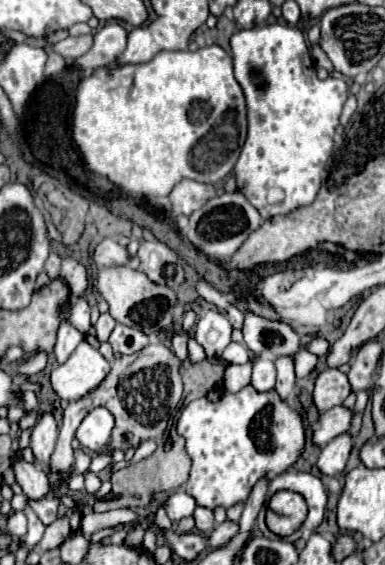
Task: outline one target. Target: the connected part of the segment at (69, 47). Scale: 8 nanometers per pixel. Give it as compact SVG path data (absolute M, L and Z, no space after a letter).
M92 34L76 36L76 38L68 36L66 40L54 44L54 52L58 52L64 60L72 60L72 58L78 58L78 56L86 54L88 48L92 48L92 40L94 40Z

